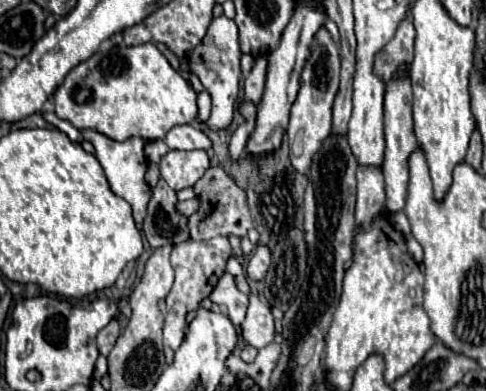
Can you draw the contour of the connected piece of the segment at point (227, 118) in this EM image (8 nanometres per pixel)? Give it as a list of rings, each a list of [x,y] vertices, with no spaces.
[[[227,16],[213,18],[203,42],[197,48],[193,48],[193,52],[189,54],[189,72],[201,80],[203,88],[211,94],[211,100],[213,100],[211,116],[207,120],[207,126],[213,132],[225,130],[233,122],[235,102],[239,96],[239,80],[241,80],[241,66],[239,66],[241,56],[243,52],[239,48],[237,24]]]

